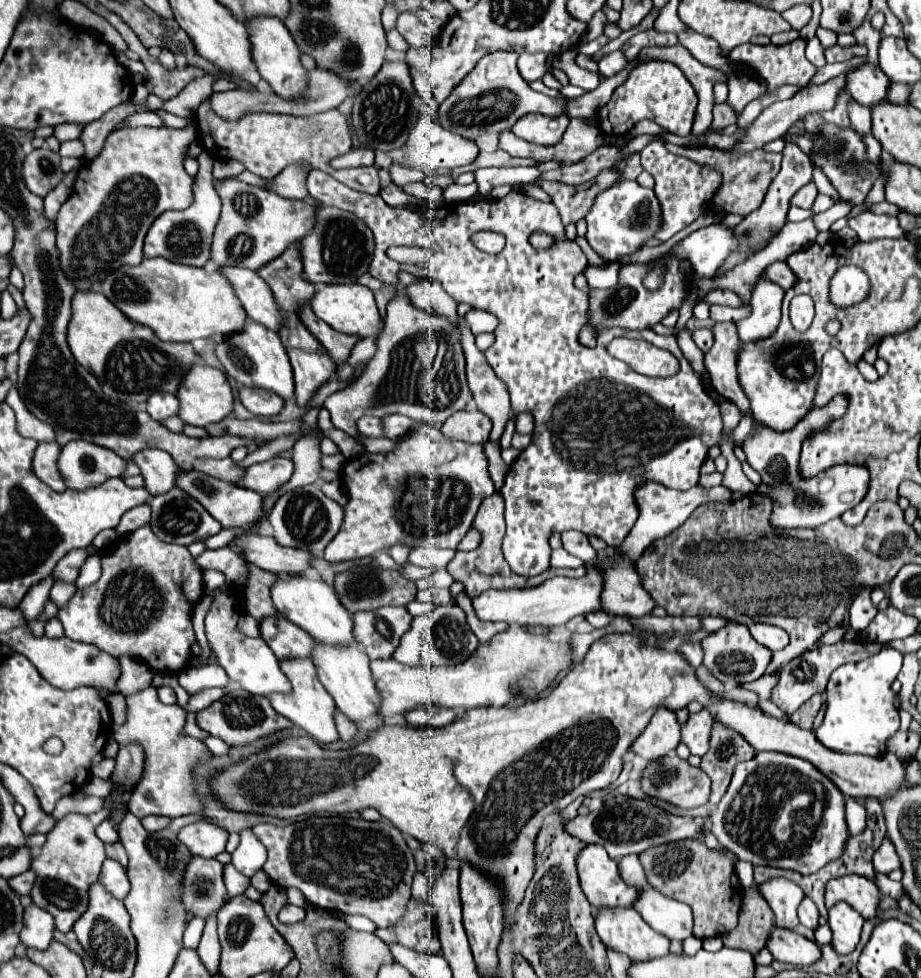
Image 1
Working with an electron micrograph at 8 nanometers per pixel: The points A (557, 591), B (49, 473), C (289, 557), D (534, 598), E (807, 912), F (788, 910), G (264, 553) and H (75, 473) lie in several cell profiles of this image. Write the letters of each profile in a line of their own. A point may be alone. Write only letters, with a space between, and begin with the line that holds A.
A D
B
C G
E
F
H

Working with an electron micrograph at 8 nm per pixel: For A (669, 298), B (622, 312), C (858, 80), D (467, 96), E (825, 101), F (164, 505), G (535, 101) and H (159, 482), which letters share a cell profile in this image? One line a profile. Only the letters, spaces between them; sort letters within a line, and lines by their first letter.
A B
C
D G
E
F
H

